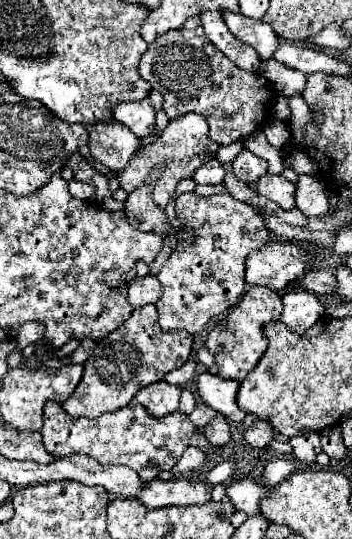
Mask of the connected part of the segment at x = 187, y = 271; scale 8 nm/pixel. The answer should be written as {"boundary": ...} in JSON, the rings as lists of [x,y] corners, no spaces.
{"boundary":[[[193,191],[183,193],[177,199],[177,217],[184,219],[183,229],[195,232],[197,241],[185,243],[181,235],[177,235],[179,245],[157,275],[163,285],[163,297],[155,305],[163,331],[185,329],[195,335],[239,301],[245,291],[245,259],[269,241],[269,229],[251,205],[229,193],[211,197],[201,197]]]}

